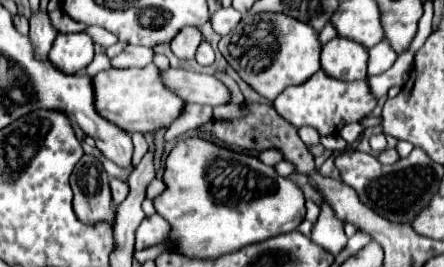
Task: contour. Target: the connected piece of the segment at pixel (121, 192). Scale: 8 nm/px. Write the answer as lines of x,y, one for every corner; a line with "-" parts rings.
110,179
110,189
112,189
114,205
120,205
128,195
128,185
124,181
120,181
120,179

